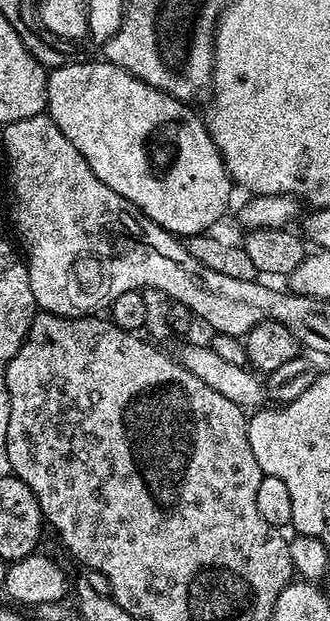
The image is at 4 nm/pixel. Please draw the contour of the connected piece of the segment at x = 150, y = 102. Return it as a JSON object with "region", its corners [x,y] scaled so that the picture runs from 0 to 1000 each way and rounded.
{"region":[[[206,98],[188,108],[164,110],[142,122],[142,179],[155,193],[173,201],[173,208],[185,208],[185,214],[197,214],[197,221],[209,221],[209,227],[221,227],[221,240],[233,240],[233,246],[245,246],[245,253],[258,253],[270,272],[282,272],[282,279],[294,279],[294,285],[306,291],[318,291],[318,298],[330,298],[330,304],[342,304],[342,311],[367,311],[367,317],[388,320],[418,340],[452,348],[473,362],[497,366],[521,378],[545,382],[636,374],[639,364],[688,340],[688,325],[700,320],[706,290],[700,280],[688,277],[676,254],[664,250],[664,242],[652,238],[652,229],[639,225],[639,216],[627,211],[624,196],[609,190],[606,180],[600,185],[579,174],[588,171],[570,169],[558,161],[527,159],[512,150],[403,124],[355,105],[321,98],[297,98],[300,101],[227,100],[239,98]]]}

